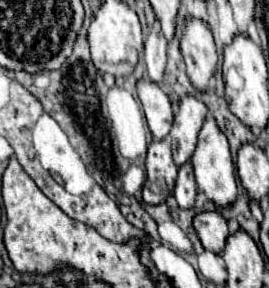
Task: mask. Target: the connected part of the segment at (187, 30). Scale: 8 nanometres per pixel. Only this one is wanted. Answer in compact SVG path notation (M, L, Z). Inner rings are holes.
M187 17L181 37L181 53L191 83L205 91L217 67L217 51L209 25L197 17Z

